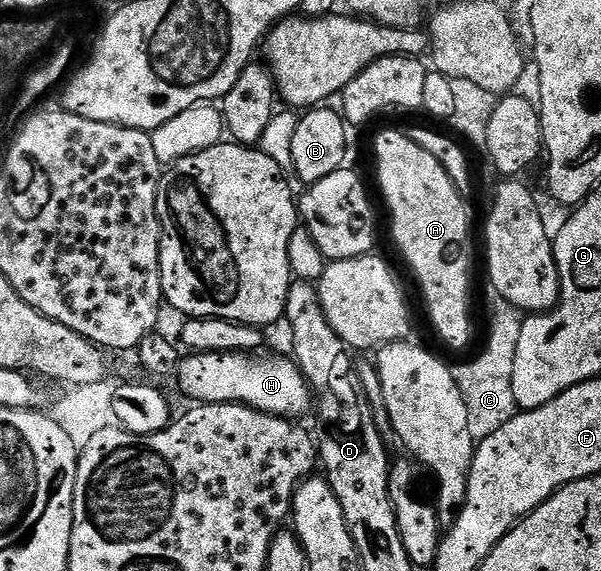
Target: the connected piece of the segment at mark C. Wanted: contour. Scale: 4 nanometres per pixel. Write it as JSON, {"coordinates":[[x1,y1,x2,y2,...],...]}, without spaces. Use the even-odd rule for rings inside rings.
{"coordinates":[[488,287,486,293,493,316,485,350,469,364,454,365,451,372,454,383,461,388,462,396,465,398,468,409,469,436,472,436,477,444,493,435,498,428,507,424,513,416,519,413,516,397,513,394,512,374,524,317,496,289]]}

